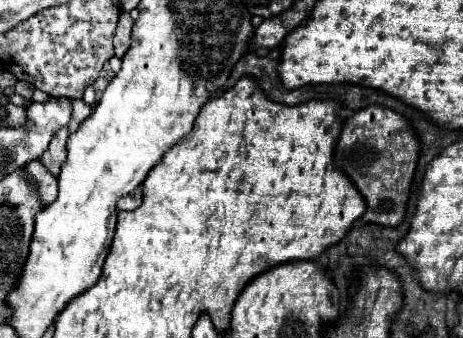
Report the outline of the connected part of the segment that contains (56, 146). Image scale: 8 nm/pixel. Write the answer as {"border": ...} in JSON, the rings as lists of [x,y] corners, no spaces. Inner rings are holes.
{"border":[[[67,127],[59,129],[59,131],[53,135],[53,141],[51,141],[49,149],[47,149],[47,151],[43,153],[43,157],[39,159],[39,161],[49,169],[49,173],[55,175],[55,177],[59,175],[61,163],[64,163],[67,156],[66,143],[68,137],[69,129],[67,129]]]}

